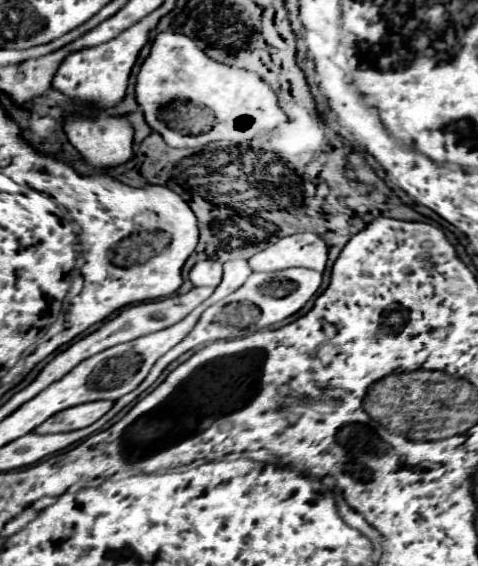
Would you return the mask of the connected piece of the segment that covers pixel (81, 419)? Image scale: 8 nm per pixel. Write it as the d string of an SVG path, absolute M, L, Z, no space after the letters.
M98 400L98 402L88 402L84 406L68 408L48 418L48 422L44 422L44 426L38 426L34 432L36 434L56 434L56 432L80 430L100 420L112 406L114 406L112 400Z

